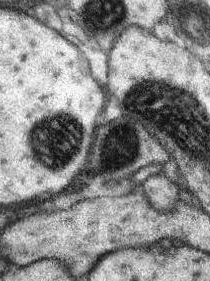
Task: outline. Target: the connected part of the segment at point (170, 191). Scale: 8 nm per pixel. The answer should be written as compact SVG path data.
M162 172L148 176L141 185L144 196L158 212L170 210L172 204L180 199L180 188Z

